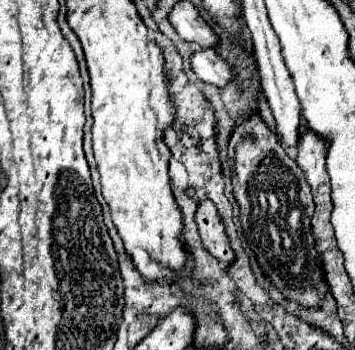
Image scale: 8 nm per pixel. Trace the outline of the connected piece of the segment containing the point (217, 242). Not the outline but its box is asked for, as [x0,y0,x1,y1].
[195,199,233,263]

